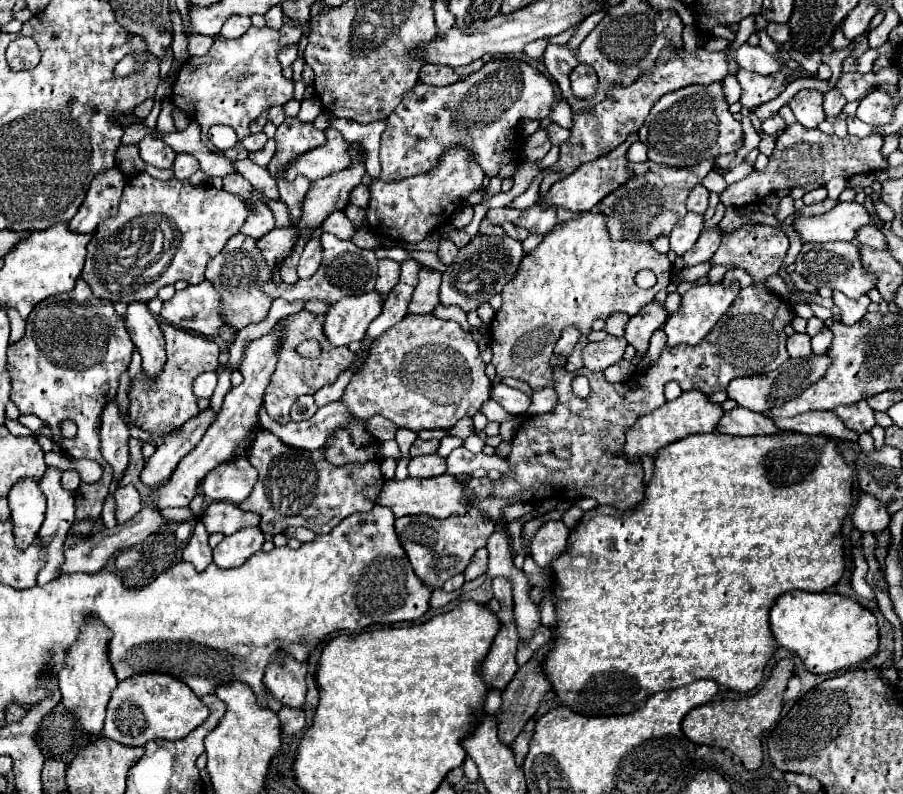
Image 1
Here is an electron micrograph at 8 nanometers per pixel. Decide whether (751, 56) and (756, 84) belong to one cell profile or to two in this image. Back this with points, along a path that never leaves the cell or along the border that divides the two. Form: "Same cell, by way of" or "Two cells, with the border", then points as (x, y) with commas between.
Two cells, with the border (740, 68), (746, 71), (753, 71), (754, 73), (760, 75), (771, 75), (775, 74), (776, 71), (783, 70), (783, 66), (785, 66)

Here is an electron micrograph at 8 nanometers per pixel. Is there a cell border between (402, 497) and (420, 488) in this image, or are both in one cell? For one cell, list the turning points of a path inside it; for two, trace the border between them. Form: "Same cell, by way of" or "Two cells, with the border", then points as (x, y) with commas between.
Same cell, by way of (411, 491)

